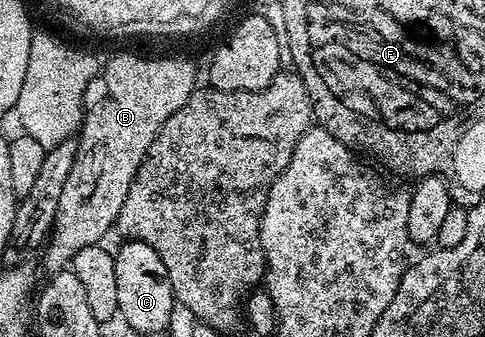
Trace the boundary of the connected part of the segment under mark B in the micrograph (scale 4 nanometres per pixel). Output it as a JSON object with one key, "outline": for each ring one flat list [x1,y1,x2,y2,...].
{"outline":[[118,54,115,58,110,58,101,67,100,76,95,76,88,84,86,95,82,101,84,107,82,111,82,124,76,135,78,147,76,148,76,160,72,160,72,172,68,172,68,181,64,184,62,195,58,201,58,215,54,221,54,228,48,235,48,241,45,243,42,254,42,266,46,269,47,275,58,274,61,270,67,269,73,263,76,252,80,252,80,248,88,248,89,246,97,246,103,241,109,230,115,229,118,217,120,216,120,208,124,208,124,200,128,200,128,188,132,188,132,180,136,176,136,172,140,168,140,164,145,160,146,153,150,150,151,144,156,140,156,136,160,132,160,128,168,120,168,116,172,116,172,112,180,112,180,108,184,108,184,104,190,99,196,89,196,81,198,74,194,71,194,66,186,58,141,58,138,54]]}

